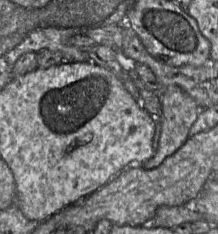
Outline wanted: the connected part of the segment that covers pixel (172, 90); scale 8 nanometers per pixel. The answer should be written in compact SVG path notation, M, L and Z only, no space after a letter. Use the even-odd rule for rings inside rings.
M177 86L162 89L160 102L161 130L156 152L146 162L132 167L158 167L189 139L190 128L201 111L196 102Z

